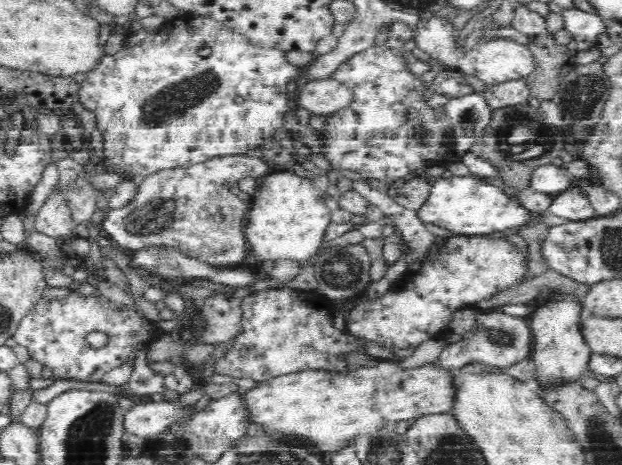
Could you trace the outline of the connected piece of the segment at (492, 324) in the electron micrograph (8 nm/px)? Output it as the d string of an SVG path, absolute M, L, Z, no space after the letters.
M479 309L473 314L473 320L475 320L475 327L460 334L461 338L456 342L448 344L435 361L459 372L473 362L504 367L515 364L531 354L532 333L526 318L511 316L495 309Z

